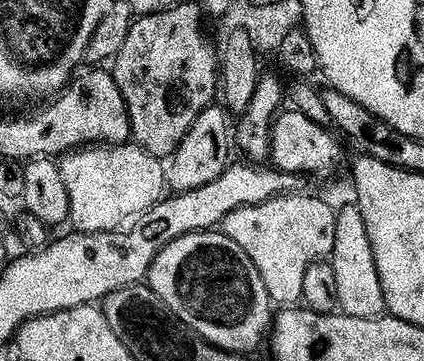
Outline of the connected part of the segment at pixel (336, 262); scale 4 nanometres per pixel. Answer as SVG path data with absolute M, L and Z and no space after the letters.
M351 205L335 216L335 247L329 262L337 273L337 297L342 314L374 319L387 311L385 293L381 289L381 277L377 273L373 245L369 241L369 229L365 227L365 217L358 206Z

